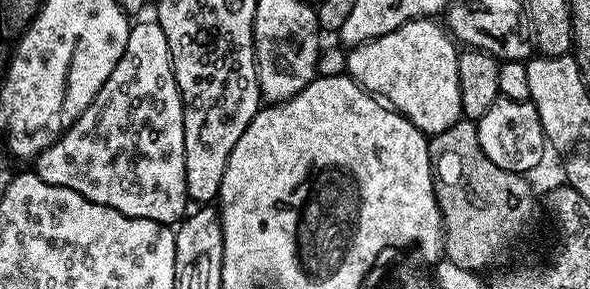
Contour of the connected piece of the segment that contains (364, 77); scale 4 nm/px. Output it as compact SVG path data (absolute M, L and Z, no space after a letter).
M431 18L411 20L381 38L354 45L347 52L346 75L363 91L382 98L425 134L449 130L463 116L457 82L460 49L446 27L435 23L439 22Z

